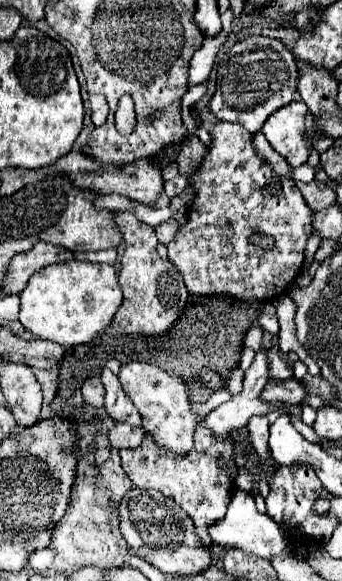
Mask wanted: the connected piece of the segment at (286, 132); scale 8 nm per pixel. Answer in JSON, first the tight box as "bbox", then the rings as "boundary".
{"bbox":[261,101,309,168],"boundary":[[[292,101],[283,106],[283,110],[271,114],[267,126],[261,130],[273,150],[279,152],[293,168],[305,164],[309,158],[309,146],[303,142],[307,113],[305,102]]]}

